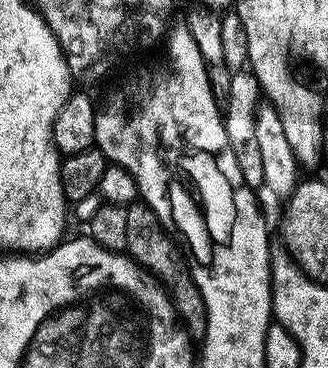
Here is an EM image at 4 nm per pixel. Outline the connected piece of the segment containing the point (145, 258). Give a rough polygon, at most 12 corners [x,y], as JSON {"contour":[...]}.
{"contour":[[141,201],[126,207],[126,251],[170,293],[186,329],[206,330],[183,248]]}

